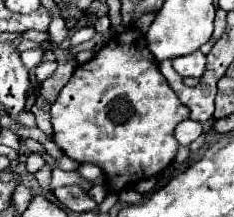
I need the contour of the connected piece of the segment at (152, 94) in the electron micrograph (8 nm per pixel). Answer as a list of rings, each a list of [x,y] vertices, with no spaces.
[[[128,28],[128,32],[114,36],[90,62],[80,64],[68,84],[60,90],[56,102],[52,104],[52,128],[54,142],[58,148],[78,164],[96,164],[106,176],[110,190],[130,190],[138,182],[160,174],[170,166],[178,152],[178,140],[174,138],[174,128],[188,120],[188,108],[178,100],[174,90],[168,86],[166,78],[158,72],[158,62],[146,46],[142,32]]]

